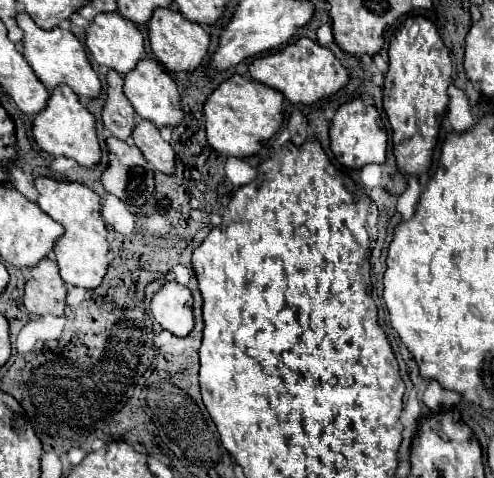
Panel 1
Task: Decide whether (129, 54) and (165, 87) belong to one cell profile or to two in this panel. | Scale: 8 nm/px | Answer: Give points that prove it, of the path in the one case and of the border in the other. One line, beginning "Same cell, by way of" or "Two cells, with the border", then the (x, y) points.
Two cells, with the border (123, 76), (126, 73), (128, 73), (129, 70), (134, 69), (136, 63), (140, 61), (140, 59), (143, 59), (145, 56)

